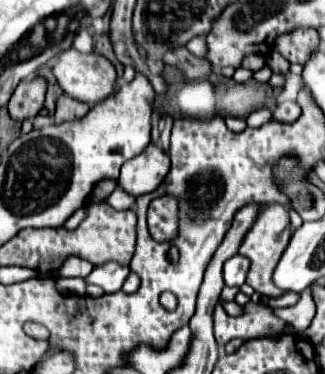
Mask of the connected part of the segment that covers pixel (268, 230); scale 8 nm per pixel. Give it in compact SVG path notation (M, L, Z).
M267 205L257 221L253 223L251 231L245 235L245 241L239 249L241 255L249 257L251 259L251 269L249 269L249 275L247 275L247 285L251 285L257 293L261 295L267 295L267 297L279 297L283 295L285 291L277 289L271 275L275 271L275 265L277 261L281 259L281 253L285 251L285 245L289 245L289 237L293 235L293 229L291 229L291 223L289 223L289 207L287 205Z

